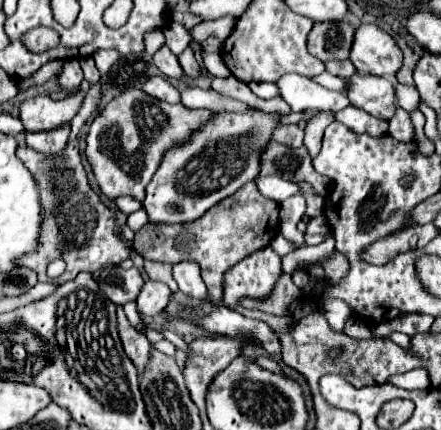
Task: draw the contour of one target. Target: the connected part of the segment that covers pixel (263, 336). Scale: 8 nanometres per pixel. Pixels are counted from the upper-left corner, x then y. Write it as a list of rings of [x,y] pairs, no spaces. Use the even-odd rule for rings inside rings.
[[[219,308],[213,314],[205,314],[203,316],[203,330],[207,334],[221,334],[221,336],[235,336],[239,332],[253,332],[257,336],[257,340],[265,344],[269,356],[281,354],[279,340],[265,322],[245,318],[229,308]]]

